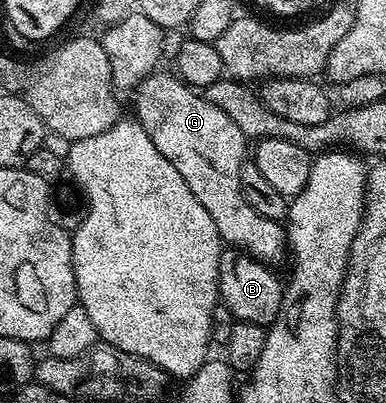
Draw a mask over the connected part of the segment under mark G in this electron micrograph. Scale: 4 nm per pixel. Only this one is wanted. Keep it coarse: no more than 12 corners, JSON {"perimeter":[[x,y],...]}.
{"perimeter":[[175,73],[135,121],[221,243],[279,267],[285,227],[246,200],[242,128]]}

